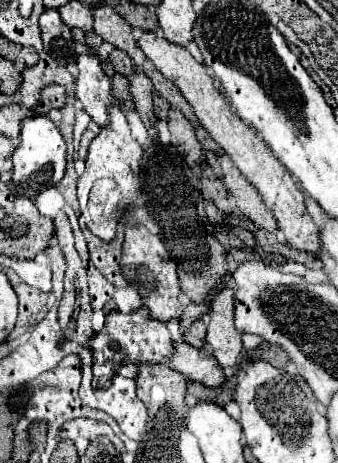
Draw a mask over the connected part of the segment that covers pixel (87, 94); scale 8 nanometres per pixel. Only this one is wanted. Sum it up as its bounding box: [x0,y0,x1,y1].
[75,54,115,126]

